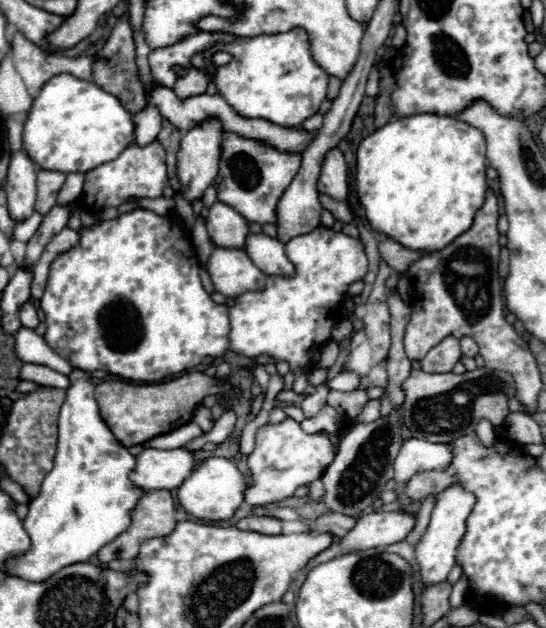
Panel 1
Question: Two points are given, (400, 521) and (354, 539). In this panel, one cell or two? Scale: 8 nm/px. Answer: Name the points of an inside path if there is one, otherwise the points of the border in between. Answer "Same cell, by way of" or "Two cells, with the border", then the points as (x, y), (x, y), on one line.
Same cell, by way of (397, 526)

